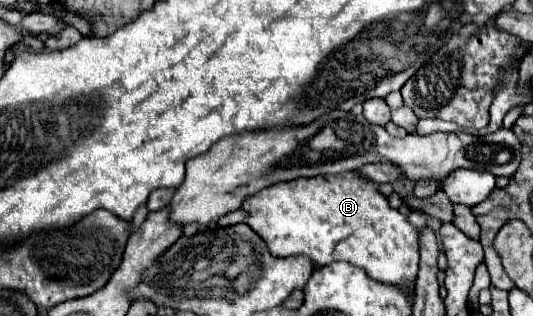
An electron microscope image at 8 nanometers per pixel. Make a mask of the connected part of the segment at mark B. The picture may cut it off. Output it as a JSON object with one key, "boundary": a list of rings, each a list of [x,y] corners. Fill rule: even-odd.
{"boundary":[[[344,172],[340,176],[300,178],[274,188],[264,188],[256,196],[244,200],[242,210],[248,212],[246,224],[266,240],[272,256],[306,254],[316,266],[326,266],[334,260],[344,260],[366,270],[366,274],[378,282],[410,284],[418,272],[418,230],[406,220],[404,214],[388,206],[386,196],[378,190],[378,184],[360,176],[358,172]]]}

